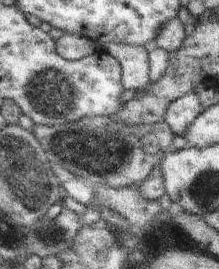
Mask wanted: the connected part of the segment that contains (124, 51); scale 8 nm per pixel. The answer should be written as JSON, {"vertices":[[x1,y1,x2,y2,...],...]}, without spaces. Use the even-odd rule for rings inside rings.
{"vertices":[[111,41,100,48,119,62,124,90,141,94,151,84,148,51,144,46]]}

